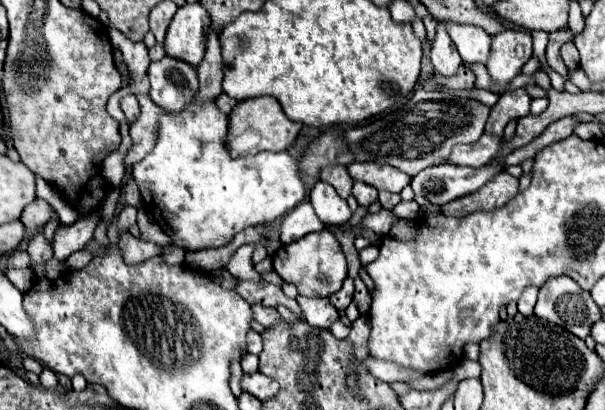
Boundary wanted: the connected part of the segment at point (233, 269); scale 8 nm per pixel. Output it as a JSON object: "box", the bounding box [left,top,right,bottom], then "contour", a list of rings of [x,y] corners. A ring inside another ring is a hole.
{"box":[226,246,262,282],"contour":[[[242,246],[238,248],[238,252],[232,256],[232,260],[228,262],[226,270],[236,276],[238,280],[252,280],[252,282],[262,282],[262,276],[252,268],[252,246]]]}

